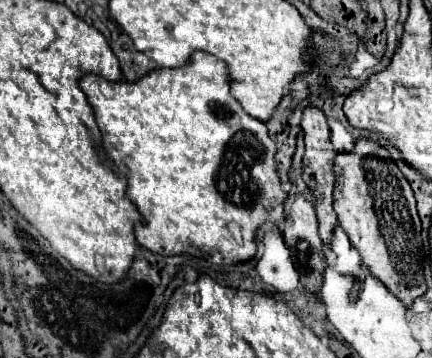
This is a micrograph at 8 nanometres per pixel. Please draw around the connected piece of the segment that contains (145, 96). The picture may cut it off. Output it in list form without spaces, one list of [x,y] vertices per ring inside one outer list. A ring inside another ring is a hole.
[[[194,52],[190,56],[188,66],[178,66],[178,68],[154,68],[152,72],[148,72],[146,76],[138,78],[136,82],[126,82],[126,80],[118,80],[118,82],[110,82],[102,76],[96,74],[86,74],[80,80],[80,88],[88,98],[88,104],[94,110],[96,116],[96,124],[102,132],[102,148],[104,154],[108,158],[108,162],[112,162],[114,166],[118,166],[118,170],[122,174],[126,174],[128,178],[128,200],[136,206],[136,210],[140,212],[142,220],[136,222],[134,232],[136,232],[136,240],[140,246],[162,254],[162,256],[170,256],[170,254],[192,254],[192,256],[200,256],[206,258],[210,263],[216,265],[234,265],[236,262],[244,262],[254,258],[256,254],[256,244],[254,244],[254,236],[256,236],[256,228],[270,220],[274,224],[280,224],[284,218],[284,200],[286,200],[286,192],[280,188],[280,178],[274,166],[274,154],[276,154],[276,144],[268,138],[268,130],[266,126],[252,118],[250,114],[244,112],[244,108],[230,96],[228,92],[228,68],[226,64],[212,56],[212,54],[204,54],[204,52]]]

